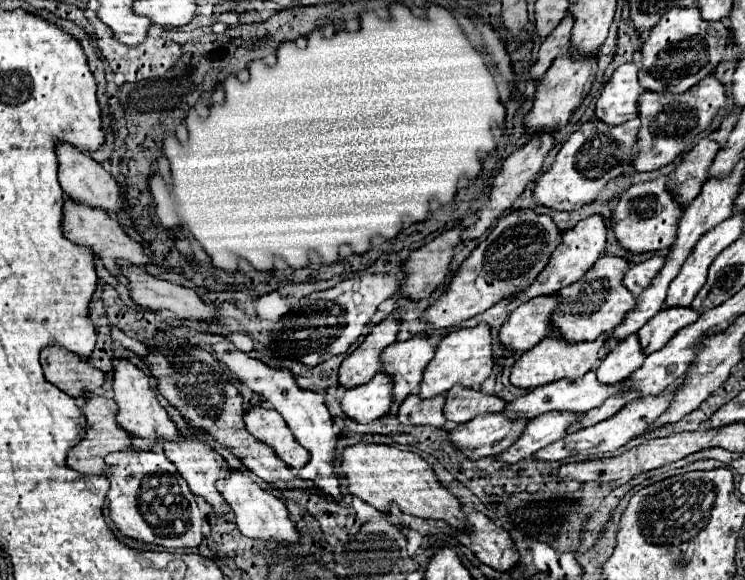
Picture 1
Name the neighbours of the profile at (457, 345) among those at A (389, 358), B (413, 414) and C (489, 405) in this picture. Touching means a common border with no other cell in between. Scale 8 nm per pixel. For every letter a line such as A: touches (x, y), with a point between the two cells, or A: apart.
A: touches (425, 367)
B: touches (429, 397)
C: touches (463, 386)

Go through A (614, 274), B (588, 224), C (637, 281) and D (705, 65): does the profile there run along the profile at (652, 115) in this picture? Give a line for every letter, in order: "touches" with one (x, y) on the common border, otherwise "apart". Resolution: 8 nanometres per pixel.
A: apart
B: apart
C: apart
D: touches (682, 92)

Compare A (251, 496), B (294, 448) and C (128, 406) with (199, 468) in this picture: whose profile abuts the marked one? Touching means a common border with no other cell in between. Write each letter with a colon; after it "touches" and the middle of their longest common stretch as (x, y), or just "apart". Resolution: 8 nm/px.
A: touches (221, 493)
B: apart
C: touches (172, 440)

